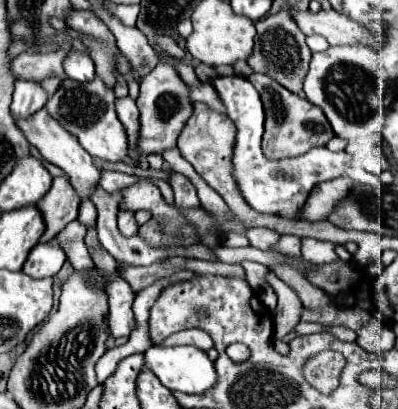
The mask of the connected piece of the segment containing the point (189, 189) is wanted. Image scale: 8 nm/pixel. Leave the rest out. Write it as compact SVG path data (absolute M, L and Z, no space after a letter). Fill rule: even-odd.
M173 174L171 178L171 188L175 192L175 206L179 210L195 210L201 206L197 192L193 188L193 184L183 176L183 174Z

